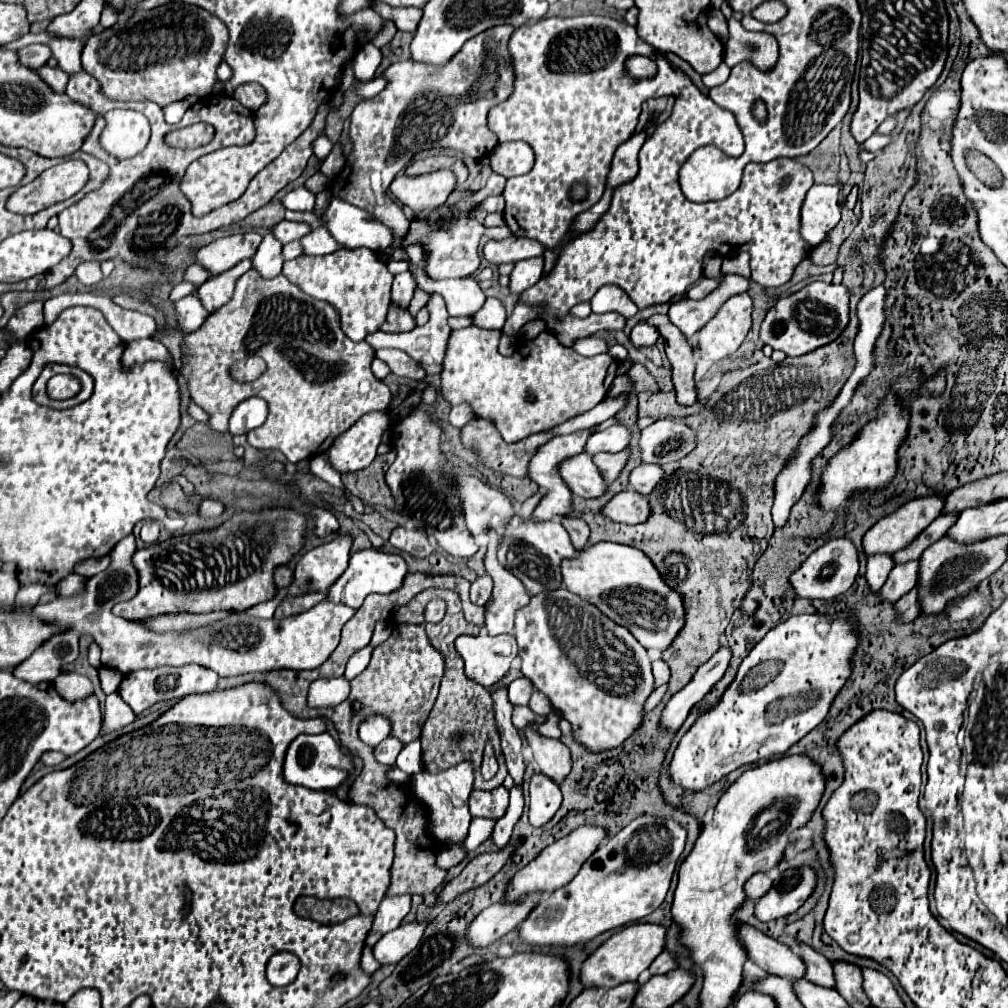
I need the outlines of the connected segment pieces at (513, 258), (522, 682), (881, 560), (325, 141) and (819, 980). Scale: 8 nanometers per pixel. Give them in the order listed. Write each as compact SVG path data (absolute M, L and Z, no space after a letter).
M508 236L504 240L494 240L484 246L484 258L492 264L504 264L504 262L518 262L532 256L542 256L544 248L530 238L518 238Z
M524 676L518 678L518 680L514 680L508 686L508 700L510 700L512 706L524 706L524 704L528 704L530 694L532 694L532 682L526 680Z
M876 554L876 556L870 556L870 558L868 558L866 580L868 580L872 592L878 592L878 590L884 586L884 582L886 582L886 578L888 578L888 574L890 574L892 568L894 568L892 556Z
M321 134L317 137L312 143L313 154L318 158L318 160L322 163L324 158L328 156L330 150L333 148L333 143L328 139L325 134Z
M800 944L800 956L806 962L806 978L812 980L812 984L820 984L822 988L834 988L832 964L822 954L814 952L806 944Z

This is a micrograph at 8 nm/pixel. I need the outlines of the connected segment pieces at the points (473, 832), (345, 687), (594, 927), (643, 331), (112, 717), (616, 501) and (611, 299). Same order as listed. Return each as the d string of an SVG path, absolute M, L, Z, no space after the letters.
M474 818L472 824L470 824L470 832L468 832L468 838L464 840L466 844L466 850L472 852L476 850L484 840L490 838L492 830L494 830L494 824L496 820L488 820L488 818Z
M340 676L340 678L320 678L312 682L310 694L308 694L308 706L318 708L318 706L336 706L344 702L350 694L350 682Z
M654 816L632 820L584 862L572 882L542 898L518 926L520 938L532 946L574 946L652 914L666 898L684 844L686 828L674 820Z
M636 325L630 333L630 340L634 346L654 346L660 334L658 330L650 325Z
M118 692L106 696L102 714L104 714L104 720L102 720L100 734L116 732L116 730L120 730L120 728L124 728L136 720L132 708L128 708L128 704L124 704L124 700L120 698Z
M626 490L626 492L620 492L618 496L614 496L606 504L604 514L616 522L642 524L650 518L652 510L650 510L650 502L646 496L640 496L634 490Z
M614 284L602 286L592 297L590 304L592 312L596 314L618 312L624 318L632 318L638 312L636 304L628 298L628 294L622 288L614 286Z

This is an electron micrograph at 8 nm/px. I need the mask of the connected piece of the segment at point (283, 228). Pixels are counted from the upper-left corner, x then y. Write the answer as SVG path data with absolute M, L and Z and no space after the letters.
M282 220L280 224L274 226L274 236L276 236L282 244L292 242L292 240L300 240L300 238L306 236L308 232L312 232L312 228L308 228L308 224L300 224L300 222Z

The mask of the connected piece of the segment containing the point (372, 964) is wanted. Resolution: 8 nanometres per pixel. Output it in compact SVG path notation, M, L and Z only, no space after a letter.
M366 946L364 948L364 954L362 954L362 970L368 972L368 974L374 974L376 970L380 970L380 962L374 960L370 946Z

